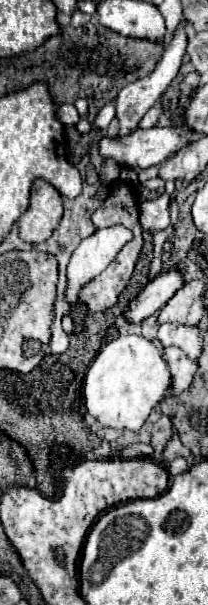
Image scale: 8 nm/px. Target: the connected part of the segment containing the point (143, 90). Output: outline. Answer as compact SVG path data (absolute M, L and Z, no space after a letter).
M178 25L172 41L164 47L164 55L162 55L162 59L158 61L156 69L154 69L150 75L146 75L144 79L138 79L138 81L130 83L128 87L124 87L124 89L120 91L118 101L116 101L116 117L118 117L118 121L120 121L120 135L122 135L122 137L124 137L124 135L130 135L134 129L138 129L138 123L140 123L140 119L144 117L144 113L146 113L152 105L158 103L158 99L162 97L162 93L164 93L166 87L170 85L170 81L178 75L180 61L182 61L184 53L186 53L186 25Z

